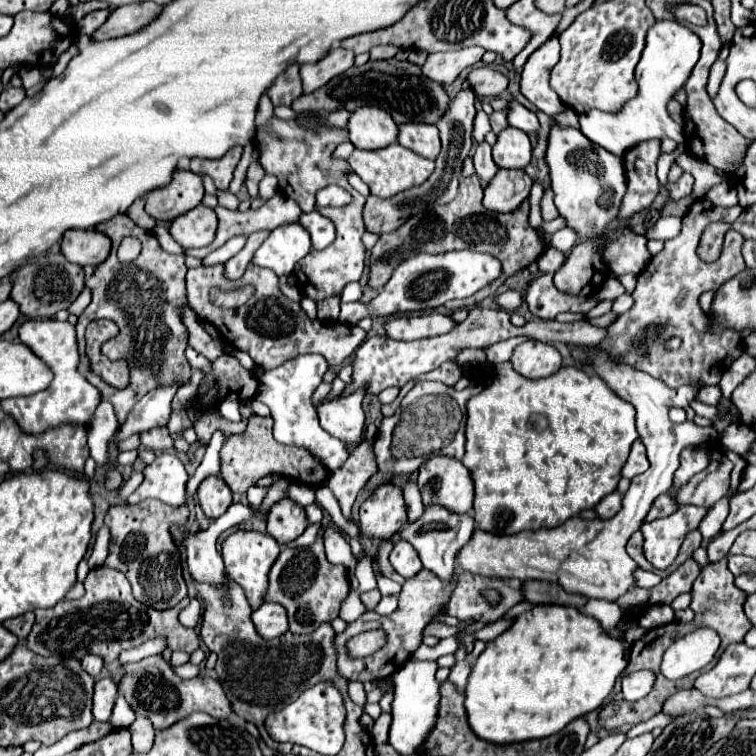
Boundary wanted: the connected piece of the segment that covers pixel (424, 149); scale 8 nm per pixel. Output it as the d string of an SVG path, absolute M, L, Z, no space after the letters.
M427 123L399 125L399 143L427 159L435 159L441 151L439 129Z

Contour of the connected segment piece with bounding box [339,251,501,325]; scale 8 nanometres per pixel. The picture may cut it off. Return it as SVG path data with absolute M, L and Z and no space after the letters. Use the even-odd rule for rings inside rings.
M449 251L443 255L427 255L419 253L403 261L387 285L379 291L379 295L367 303L341 303L339 323L343 325L357 325L365 317L389 317L395 313L409 313L409 311L425 311L443 307L451 299L465 299L475 295L485 285L493 283L501 277L501 263L495 261L489 253L477 251Z

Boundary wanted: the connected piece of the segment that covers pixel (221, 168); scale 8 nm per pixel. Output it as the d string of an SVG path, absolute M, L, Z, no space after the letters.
M235 147L235 149L229 149L223 157L215 159L215 161L203 161L203 159L193 157L191 159L191 171L211 175L215 181L215 187L227 189L231 179L233 179L233 171L241 159L241 153L243 153L243 147Z

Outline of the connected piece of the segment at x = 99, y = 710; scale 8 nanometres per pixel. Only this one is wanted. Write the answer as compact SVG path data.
M103 677L95 683L95 695L93 695L93 717L95 721L109 721L111 711L115 705L115 697L119 691L119 683L111 677Z

